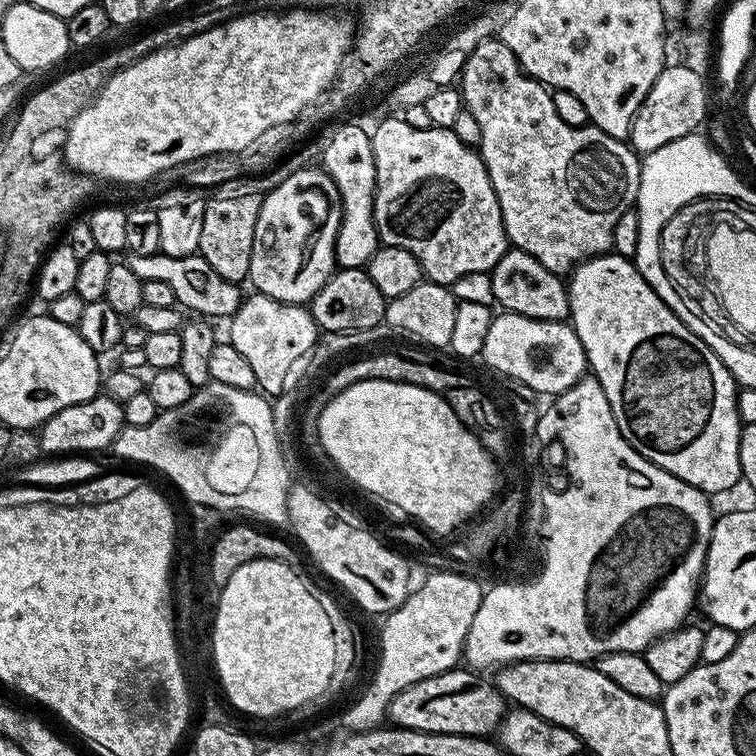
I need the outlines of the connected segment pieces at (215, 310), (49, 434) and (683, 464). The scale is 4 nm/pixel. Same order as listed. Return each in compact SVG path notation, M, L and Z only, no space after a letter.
M163 254L154 256L129 255L126 263L130 266L130 270L134 270L134 274L138 274L138 278L142 281L167 282L170 285L170 290L174 290L176 304L184 310L189 308L192 314L197 317L224 316L224 318L230 318L240 309L241 285L222 278L210 267L210 262L206 262L206 258L202 258L198 254L186 258L170 258Z
M97 394L86 402L78 402L74 406L66 406L66 410L58 410L58 414L41 424L38 429L40 448L48 458L97 454L96 452L104 452L107 448L109 451L125 428L123 403L113 396Z
M615 254L594 256L591 260L585 260L584 263L576 265L570 273L570 279L567 281L566 287L572 329L575 330L582 342L591 375L595 376L596 381L602 386L602 390L606 390L606 402L610 402L610 410L614 414L614 418L618 422L618 430L622 430L626 442L630 442L630 446L634 450L638 450L638 454L642 454L642 458L654 462L654 466L674 474L682 482L697 488L699 492L705 494L728 492L736 483L739 485L742 480L740 474L740 429L742 425L736 405L738 385L730 374L730 370L718 358L718 354L714 354L714 350L710 350L710 346L706 346L706 342L702 342L702 338L698 338L698 334L691 332L686 326L686 322L682 322L682 318L678 318L678 314L674 314L674 310L670 310L670 306L666 306L666 302L662 302L662 298L658 298L656 291L648 285L646 278L642 278L642 274L629 257Z

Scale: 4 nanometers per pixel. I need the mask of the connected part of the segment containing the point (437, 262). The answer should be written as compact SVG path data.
M402 118L396 120L381 119L380 125L371 132L372 149L374 150L374 174L376 175L376 193L374 194L374 222L376 232L380 235L380 244L398 246L402 250L410 250L420 264L421 273L431 283L452 285L455 280L462 278L462 274L475 272L491 273L492 267L510 251L508 235L502 222L502 210L498 206L498 198L494 194L494 186L490 182L490 174L484 165L484 159L473 145L466 144L458 138L458 134L451 128L415 128Z

